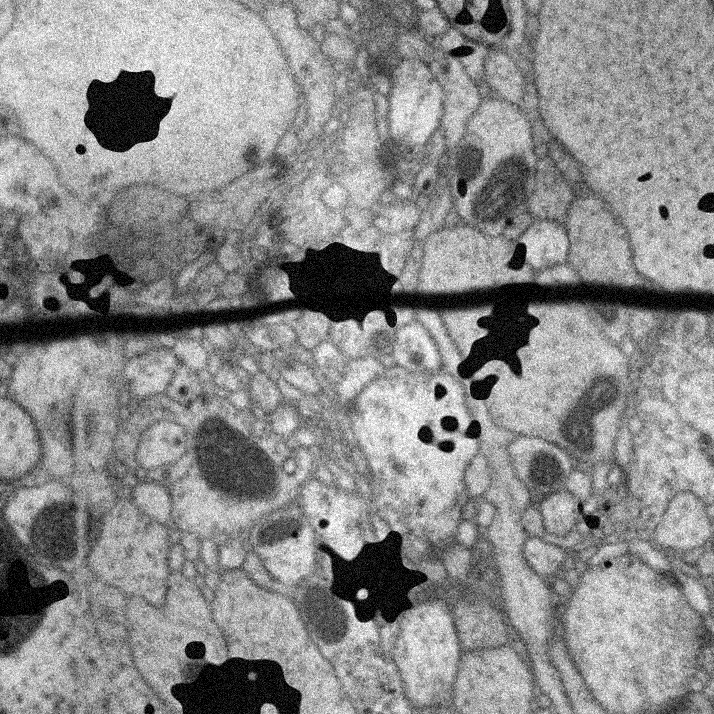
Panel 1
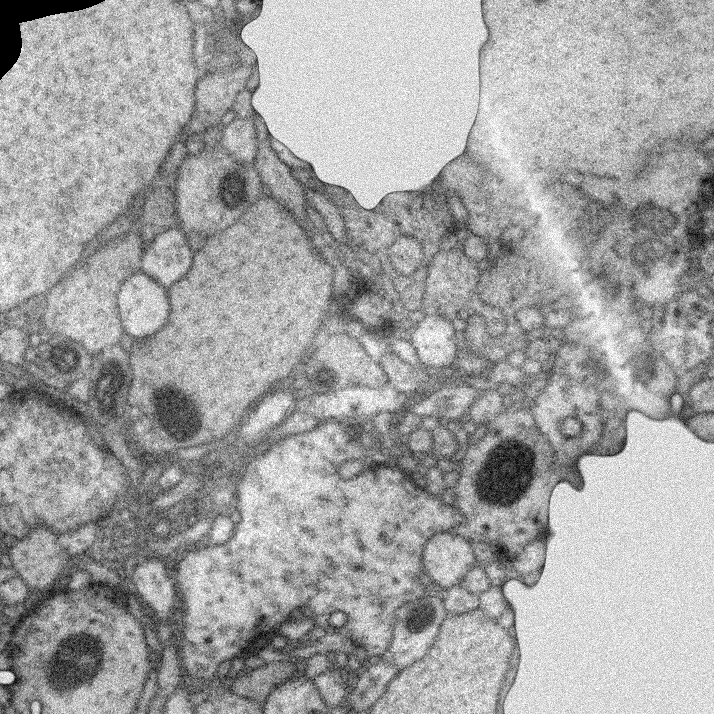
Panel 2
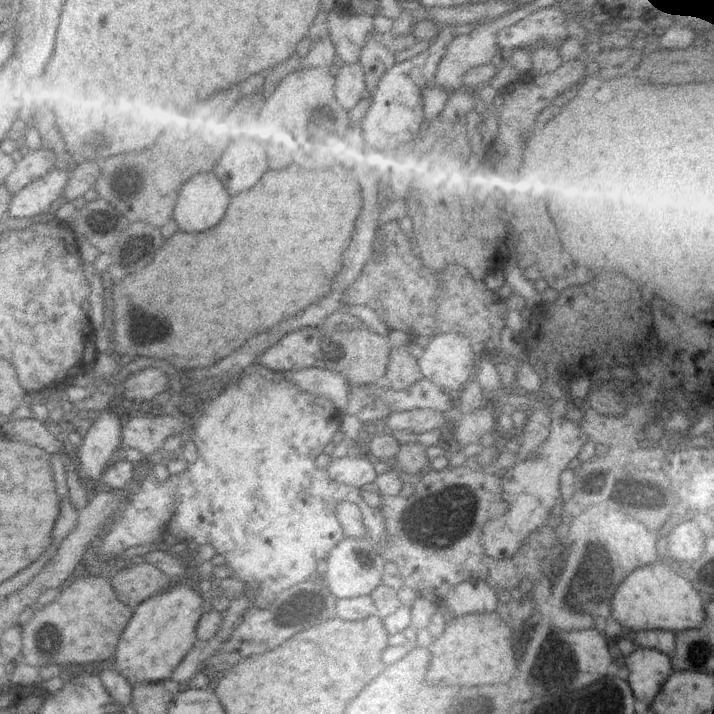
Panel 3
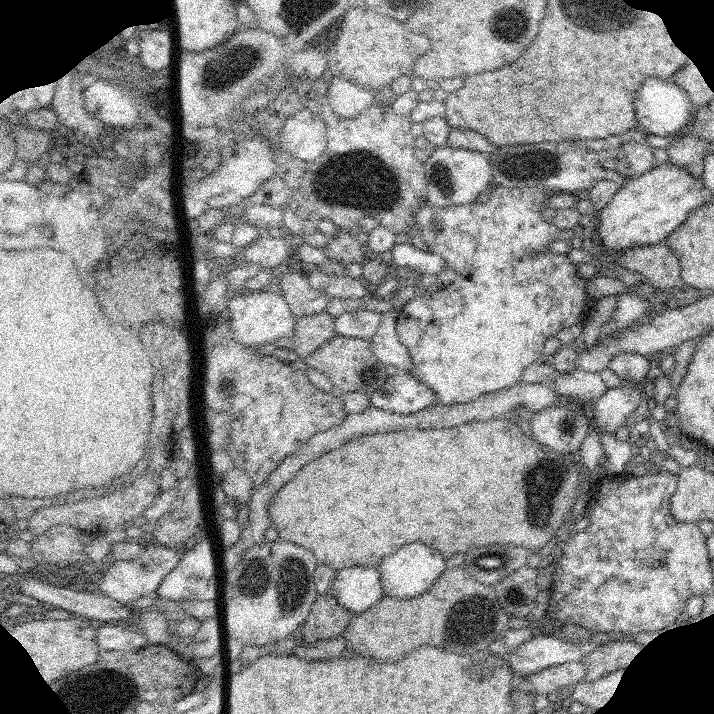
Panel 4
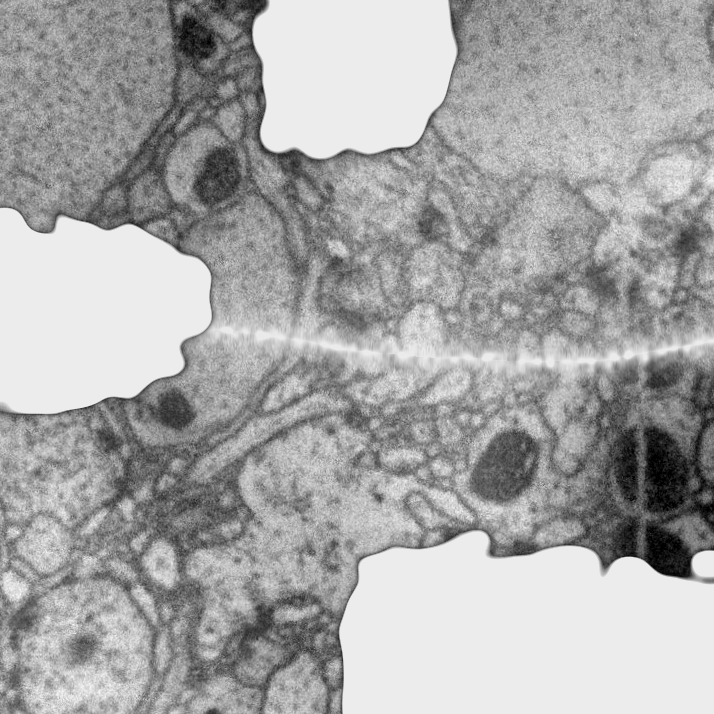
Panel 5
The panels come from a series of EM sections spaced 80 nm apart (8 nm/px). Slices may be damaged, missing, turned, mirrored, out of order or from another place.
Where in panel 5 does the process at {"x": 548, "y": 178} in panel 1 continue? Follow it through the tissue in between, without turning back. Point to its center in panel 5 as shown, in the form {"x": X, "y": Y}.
{"x": 147, "y": 200}

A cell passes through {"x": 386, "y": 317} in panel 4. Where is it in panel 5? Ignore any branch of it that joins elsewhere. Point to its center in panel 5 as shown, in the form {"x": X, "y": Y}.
{"x": 202, "y": 472}

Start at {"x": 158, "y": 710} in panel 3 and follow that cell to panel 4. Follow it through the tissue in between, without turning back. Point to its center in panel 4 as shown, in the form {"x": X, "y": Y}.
{"x": 686, "y": 150}

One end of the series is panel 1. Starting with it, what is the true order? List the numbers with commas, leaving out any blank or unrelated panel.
1, 4, 3, 5, 2

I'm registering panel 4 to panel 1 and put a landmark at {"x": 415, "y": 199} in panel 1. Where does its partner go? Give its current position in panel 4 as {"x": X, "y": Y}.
{"x": 235, "y": 515}

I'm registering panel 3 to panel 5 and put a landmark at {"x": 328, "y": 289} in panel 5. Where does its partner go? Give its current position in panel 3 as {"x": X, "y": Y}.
{"x": 375, "y": 288}

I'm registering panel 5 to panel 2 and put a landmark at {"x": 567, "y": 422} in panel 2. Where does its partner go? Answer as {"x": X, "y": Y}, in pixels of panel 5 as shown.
{"x": 571, "y": 414}

